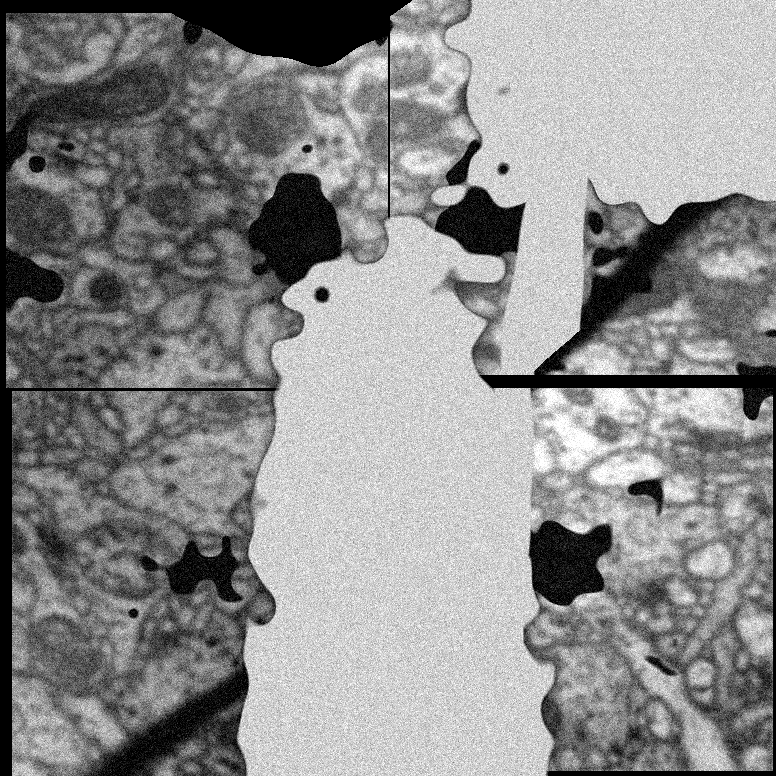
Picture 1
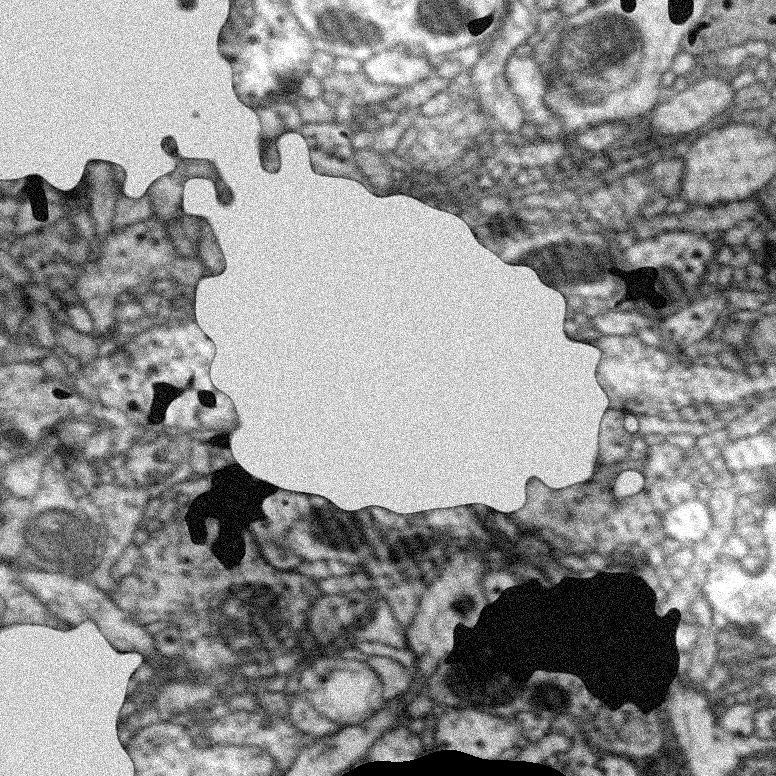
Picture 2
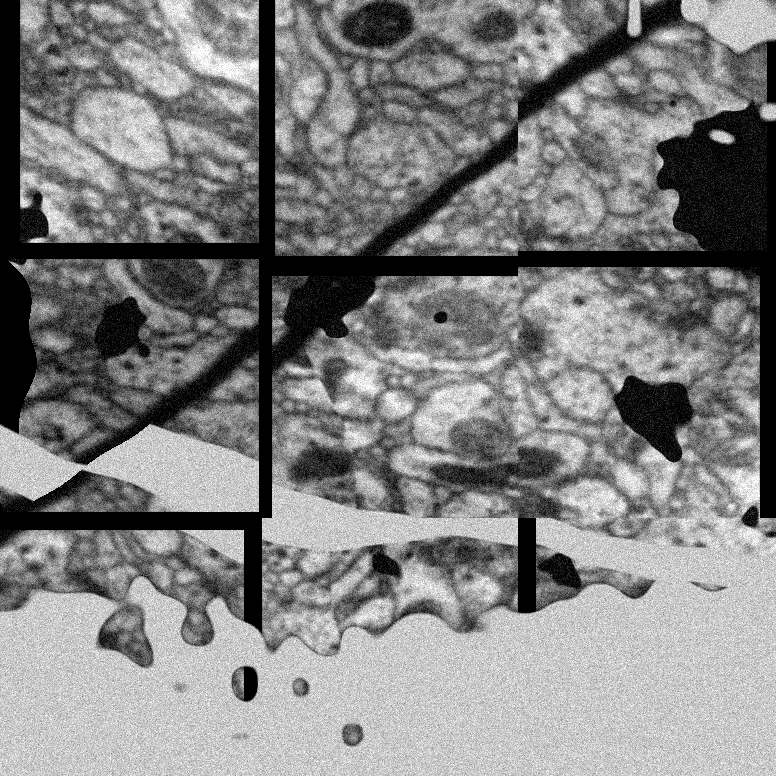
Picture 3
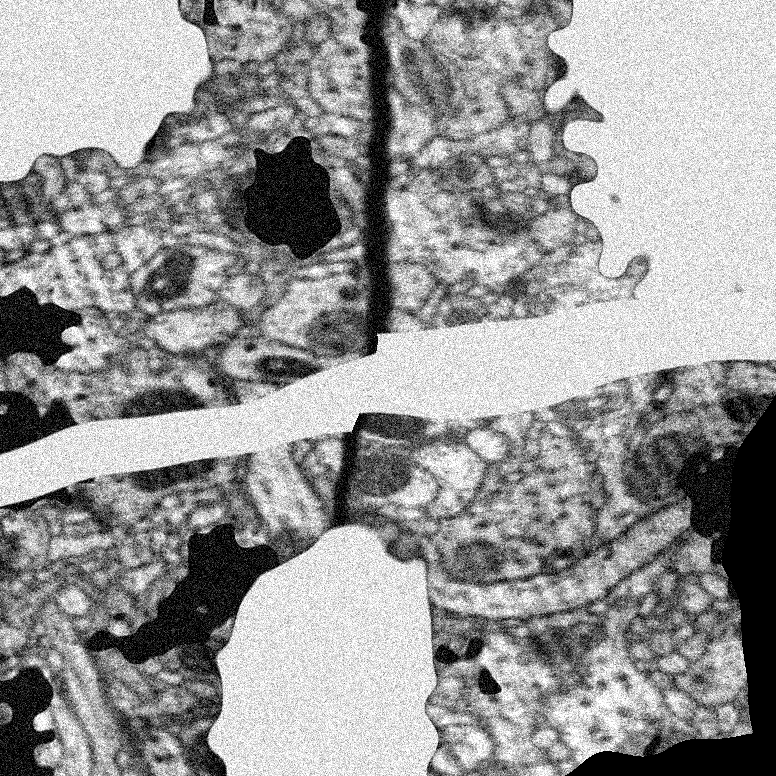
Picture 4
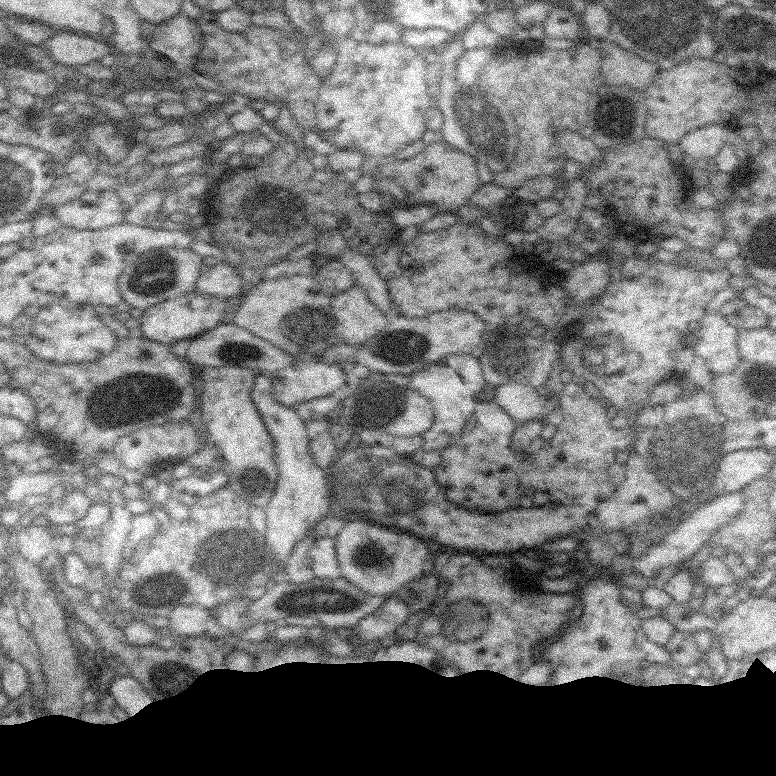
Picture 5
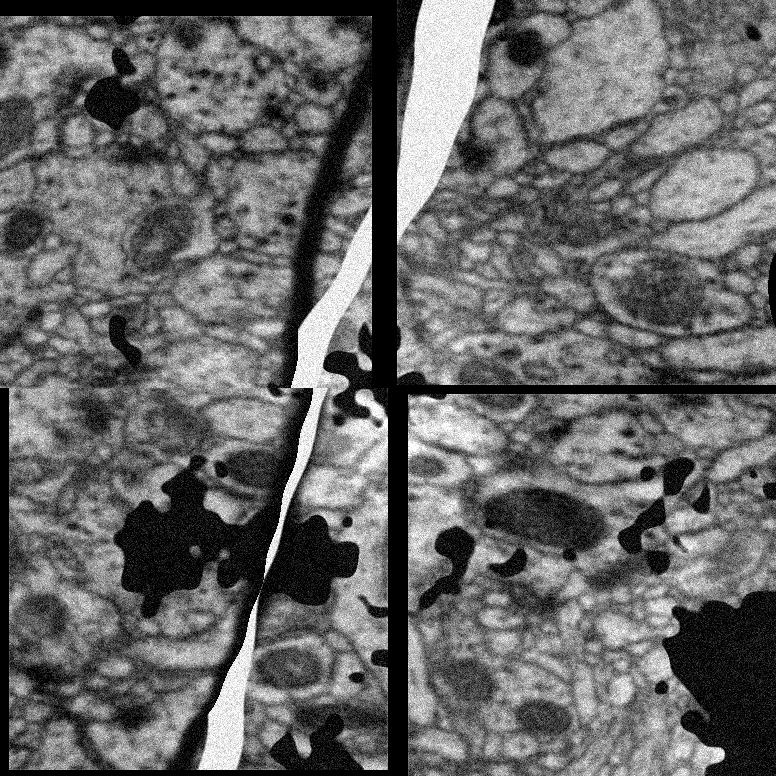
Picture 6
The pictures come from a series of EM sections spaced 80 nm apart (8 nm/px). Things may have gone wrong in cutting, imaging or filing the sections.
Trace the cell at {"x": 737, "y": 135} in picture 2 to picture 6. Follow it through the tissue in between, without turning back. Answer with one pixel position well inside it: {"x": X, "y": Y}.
{"x": 702, "y": 182}

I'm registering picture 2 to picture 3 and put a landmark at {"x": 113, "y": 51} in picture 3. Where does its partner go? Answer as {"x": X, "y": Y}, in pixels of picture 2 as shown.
{"x": 724, "y": 94}

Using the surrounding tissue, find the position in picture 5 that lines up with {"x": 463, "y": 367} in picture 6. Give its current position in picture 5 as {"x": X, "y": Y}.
{"x": 169, "y": 261}

